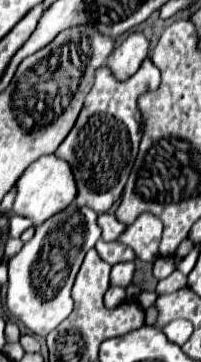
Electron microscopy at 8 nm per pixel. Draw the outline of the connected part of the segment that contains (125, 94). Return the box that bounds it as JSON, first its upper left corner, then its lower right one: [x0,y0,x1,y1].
[56,59,160,213]

